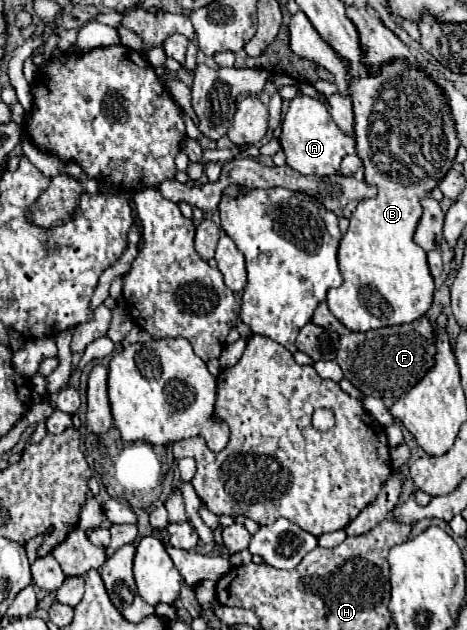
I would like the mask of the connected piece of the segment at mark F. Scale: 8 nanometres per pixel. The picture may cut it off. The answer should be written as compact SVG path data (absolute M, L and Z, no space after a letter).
M427 316L401 324L385 326L369 332L349 332L341 336L337 350L337 364L341 366L345 378L363 394L375 398L397 400L403 392L409 392L423 376L435 366L435 330Z

